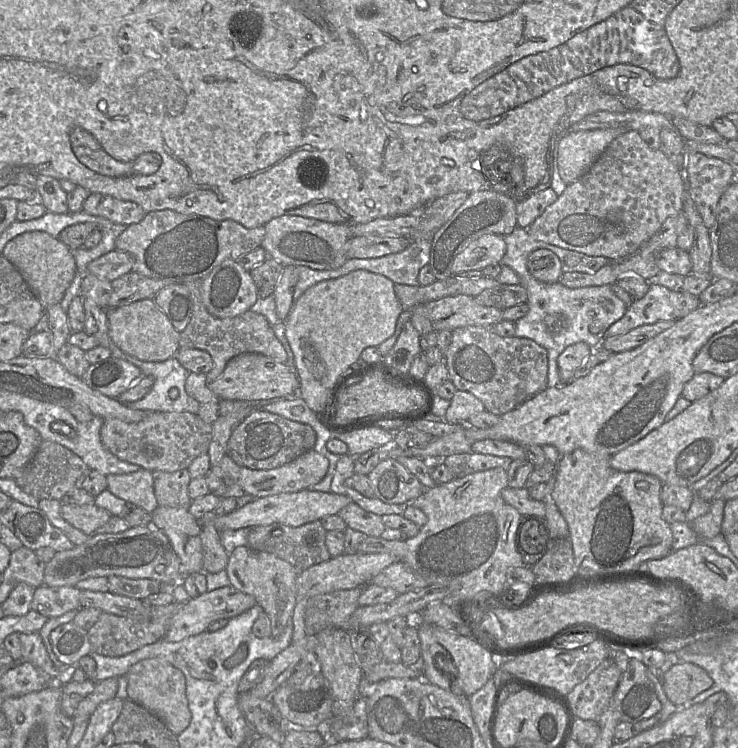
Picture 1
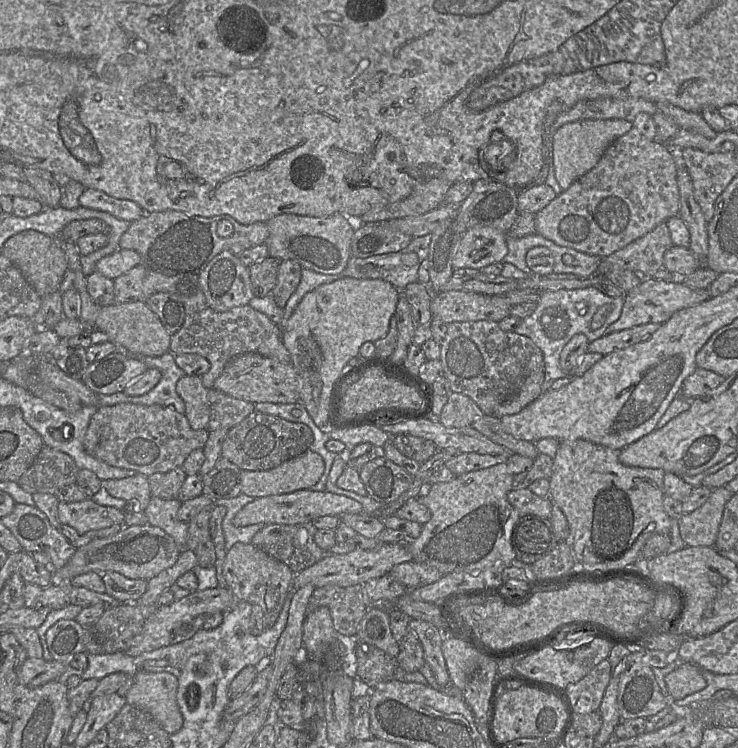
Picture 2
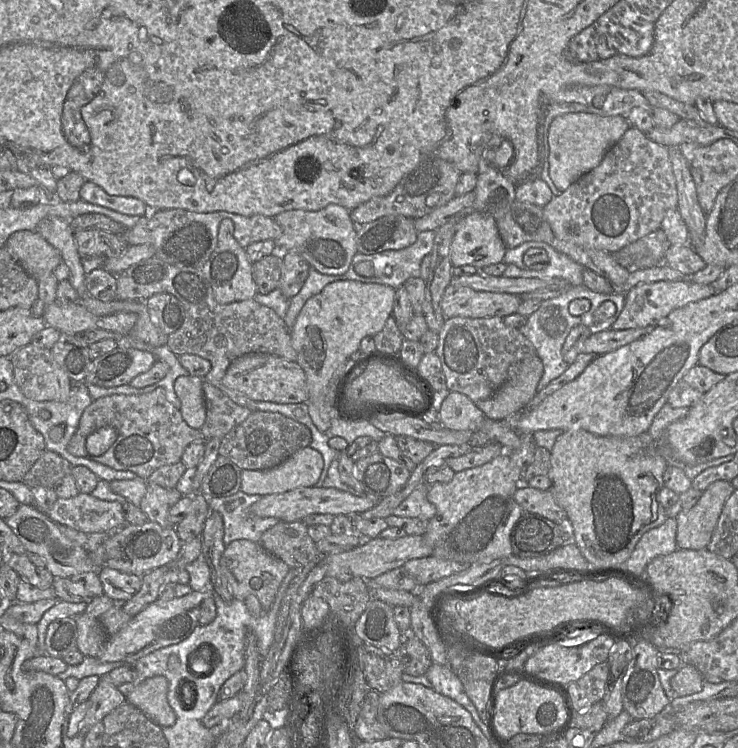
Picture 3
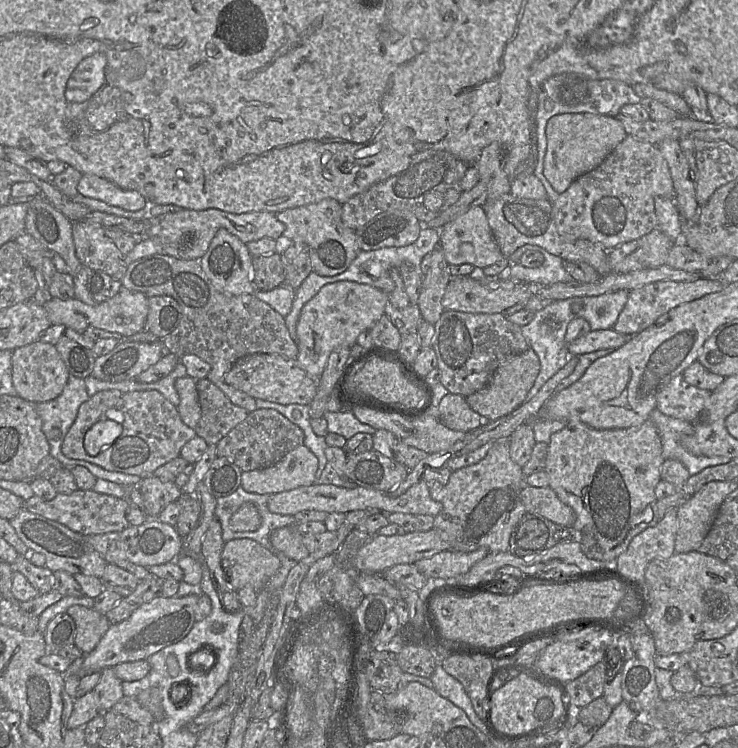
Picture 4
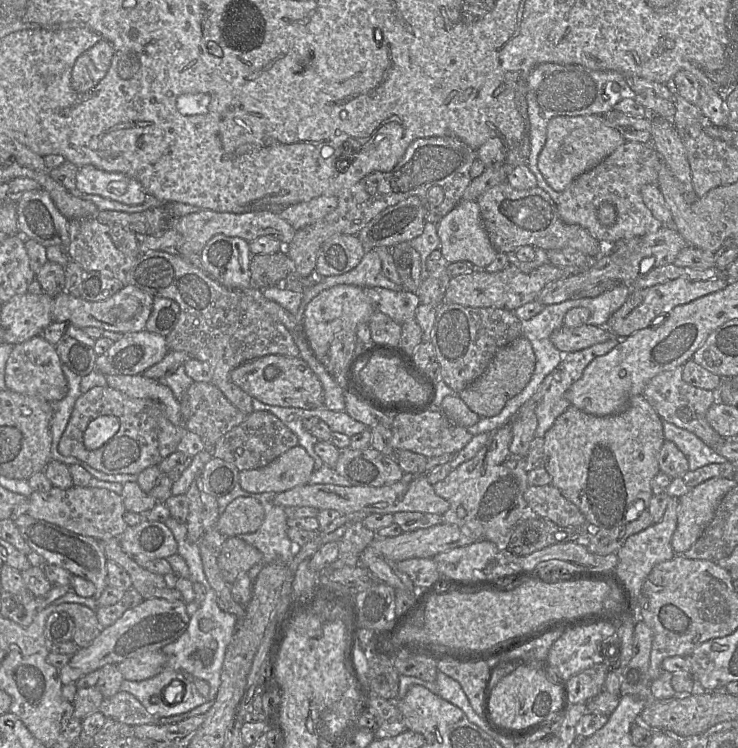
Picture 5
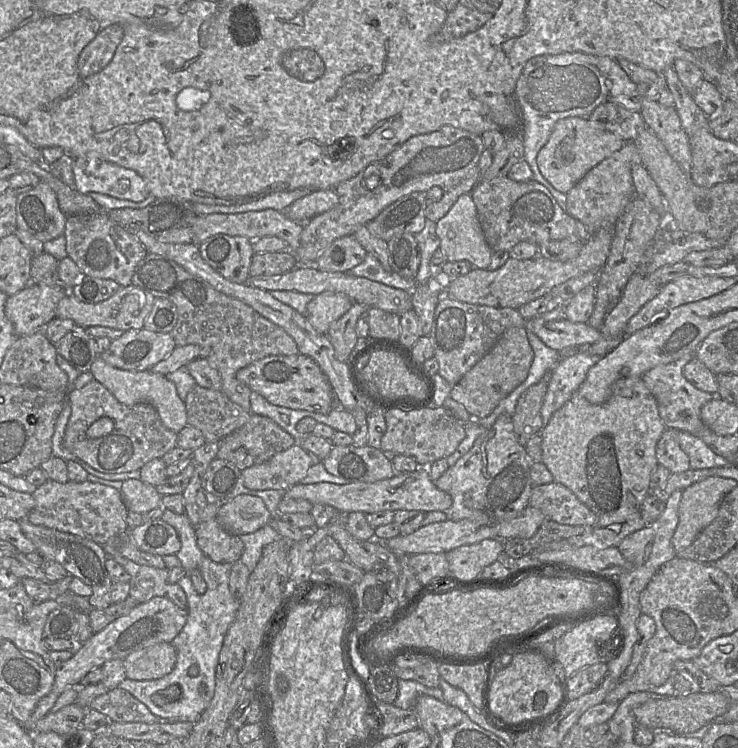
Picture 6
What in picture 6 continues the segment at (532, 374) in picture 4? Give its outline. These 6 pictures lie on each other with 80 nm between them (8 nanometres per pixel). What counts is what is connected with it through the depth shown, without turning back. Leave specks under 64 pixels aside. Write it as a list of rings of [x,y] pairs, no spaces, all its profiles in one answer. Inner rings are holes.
[[[526,327],[508,328],[494,347],[452,386],[449,397],[462,404],[474,419],[485,418],[502,399],[526,380],[533,357]]]

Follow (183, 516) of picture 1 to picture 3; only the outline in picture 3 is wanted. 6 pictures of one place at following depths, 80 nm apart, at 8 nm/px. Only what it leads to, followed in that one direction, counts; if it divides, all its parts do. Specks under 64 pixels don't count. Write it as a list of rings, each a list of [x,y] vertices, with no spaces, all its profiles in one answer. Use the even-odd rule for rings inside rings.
[[[147,484],[140,508],[149,521],[156,522],[164,528],[174,527],[169,521],[168,513],[170,508],[182,497],[176,488],[163,488],[156,484]]]

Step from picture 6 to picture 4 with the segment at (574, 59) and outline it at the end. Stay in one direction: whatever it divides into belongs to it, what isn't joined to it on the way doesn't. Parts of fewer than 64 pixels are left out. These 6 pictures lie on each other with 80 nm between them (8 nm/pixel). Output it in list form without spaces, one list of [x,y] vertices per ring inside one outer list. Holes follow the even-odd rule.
[[[565,73],[547,79],[540,90],[535,115],[538,160],[534,175],[544,185],[549,200],[553,203],[559,197],[543,173],[544,158],[547,150],[546,125],[548,120],[564,113],[592,113],[616,117],[623,106],[640,103],[641,98],[632,87],[624,82],[612,79],[594,80],[579,74]]]

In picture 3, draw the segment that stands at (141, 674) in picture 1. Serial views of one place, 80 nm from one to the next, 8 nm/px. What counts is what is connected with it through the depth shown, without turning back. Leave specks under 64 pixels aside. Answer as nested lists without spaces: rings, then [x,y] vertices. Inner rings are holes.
[[[164,676],[147,678],[137,685],[127,696],[132,704],[160,727],[170,727],[176,716],[167,700],[168,681]]]

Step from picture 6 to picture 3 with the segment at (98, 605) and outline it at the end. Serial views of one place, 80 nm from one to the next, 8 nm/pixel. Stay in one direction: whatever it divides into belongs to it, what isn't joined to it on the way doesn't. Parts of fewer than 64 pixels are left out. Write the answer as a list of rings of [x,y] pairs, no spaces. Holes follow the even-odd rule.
[[[21,504],[12,516],[4,520],[28,553],[36,553],[45,559],[46,568],[53,577],[70,578],[74,574],[83,572],[97,572],[98,574],[98,568],[89,558],[88,552],[64,536],[56,523],[34,505]]]

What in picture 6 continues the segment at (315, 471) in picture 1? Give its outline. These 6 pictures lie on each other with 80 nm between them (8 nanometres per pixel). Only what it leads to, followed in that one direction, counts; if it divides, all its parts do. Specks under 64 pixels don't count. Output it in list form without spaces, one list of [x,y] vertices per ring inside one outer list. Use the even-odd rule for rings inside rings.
[[[296,443],[270,459],[241,472],[244,485],[252,490],[288,490],[307,475],[311,457]]]

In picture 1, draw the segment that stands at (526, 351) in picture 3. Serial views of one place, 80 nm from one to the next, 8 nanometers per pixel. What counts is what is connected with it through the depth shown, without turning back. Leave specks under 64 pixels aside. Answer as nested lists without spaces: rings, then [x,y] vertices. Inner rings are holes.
[[[467,326],[452,331],[451,344],[444,355],[449,380],[457,390],[467,391],[484,404],[485,410],[501,416],[527,399],[545,390],[548,385],[548,357],[544,347],[529,338],[501,337],[491,328]]]

